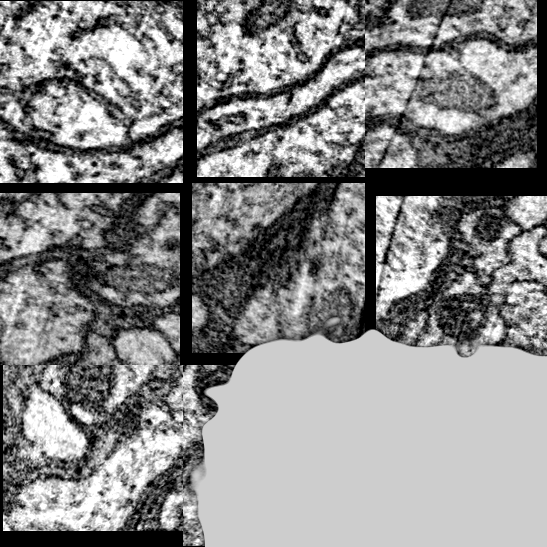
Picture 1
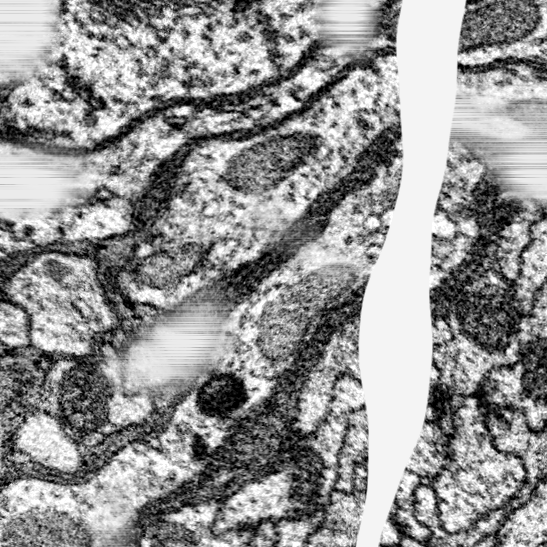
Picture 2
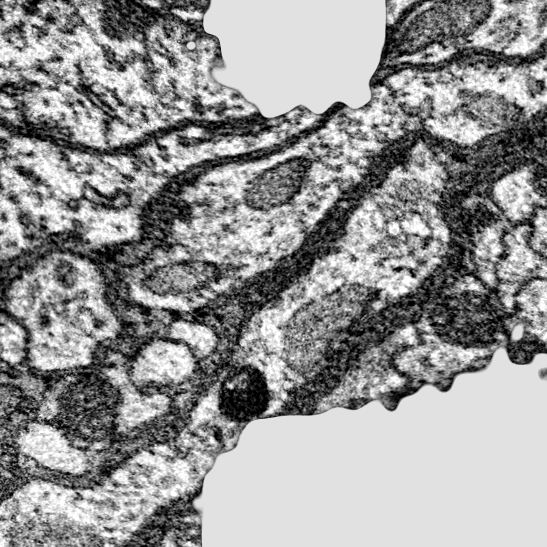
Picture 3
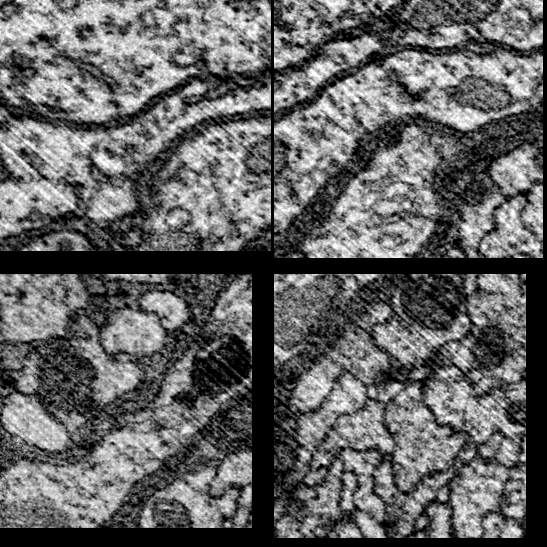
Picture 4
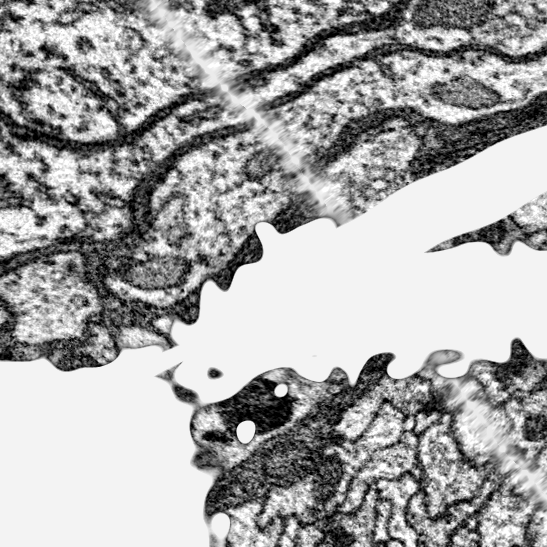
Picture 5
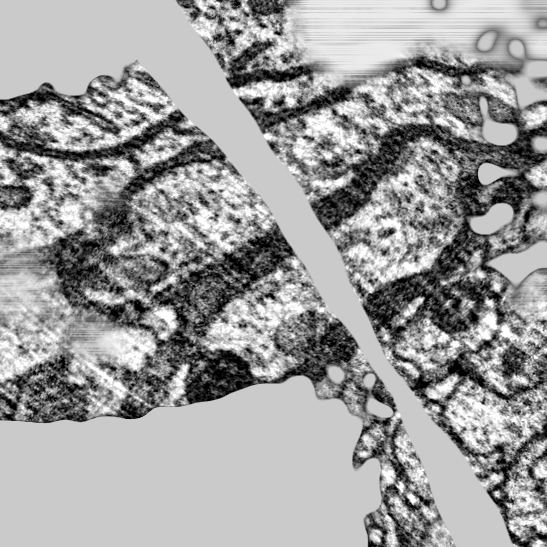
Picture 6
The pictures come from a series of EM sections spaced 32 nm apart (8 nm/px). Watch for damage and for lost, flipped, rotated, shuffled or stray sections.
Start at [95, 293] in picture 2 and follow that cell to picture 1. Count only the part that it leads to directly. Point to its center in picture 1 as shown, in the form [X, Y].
[40, 313]

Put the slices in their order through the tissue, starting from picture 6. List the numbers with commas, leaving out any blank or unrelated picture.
6, 1, 5, 4, 3, 2

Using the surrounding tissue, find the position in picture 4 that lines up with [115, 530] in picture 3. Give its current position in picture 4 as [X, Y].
[99, 509]

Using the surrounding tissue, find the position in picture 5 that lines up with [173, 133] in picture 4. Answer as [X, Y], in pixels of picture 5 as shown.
[173, 149]

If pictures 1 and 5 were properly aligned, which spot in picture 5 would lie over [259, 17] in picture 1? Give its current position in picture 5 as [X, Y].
[218, 1]

